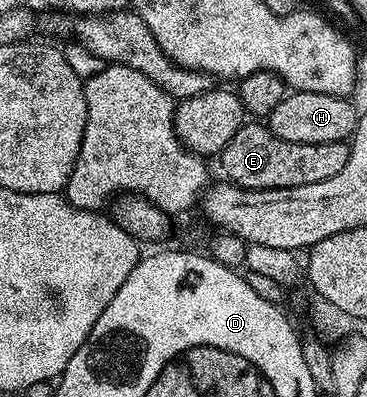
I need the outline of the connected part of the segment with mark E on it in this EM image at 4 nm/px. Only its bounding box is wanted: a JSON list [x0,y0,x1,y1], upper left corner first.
[221,123,350,189]

